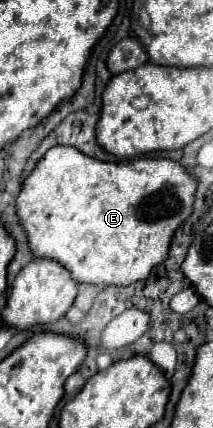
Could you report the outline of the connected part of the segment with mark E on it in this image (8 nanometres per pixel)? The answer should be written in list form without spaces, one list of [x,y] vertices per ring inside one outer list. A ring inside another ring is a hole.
[[[59,145],[49,149],[33,173],[23,181],[17,197],[17,215],[27,231],[29,247],[35,257],[55,259],[69,269],[77,283],[131,285],[145,279],[155,265],[167,259],[167,249],[177,227],[193,213],[197,179],[173,159],[135,159],[135,161],[99,161]]]

